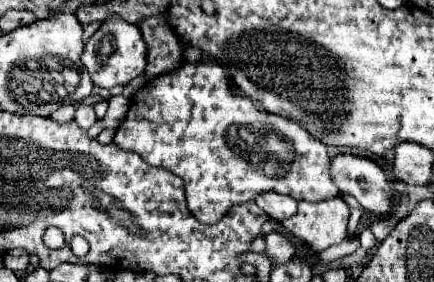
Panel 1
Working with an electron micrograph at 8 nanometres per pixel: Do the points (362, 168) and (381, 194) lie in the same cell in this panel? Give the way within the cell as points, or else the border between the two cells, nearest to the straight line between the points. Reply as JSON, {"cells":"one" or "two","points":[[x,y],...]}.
{"cells":"one","points":[[374,189]]}

